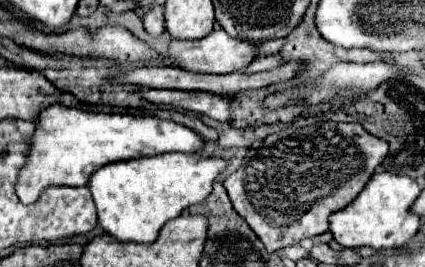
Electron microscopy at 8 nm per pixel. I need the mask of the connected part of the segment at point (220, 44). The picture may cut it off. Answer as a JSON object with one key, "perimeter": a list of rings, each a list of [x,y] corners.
{"perimeter":[[[215,29],[213,33],[197,41],[173,39],[169,43],[169,53],[165,55],[165,61],[169,65],[185,71],[195,71],[195,73],[235,73],[235,71],[243,73],[253,59],[255,59],[255,45],[249,41],[233,39],[223,29]]]}

